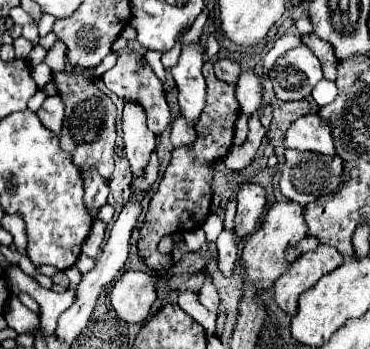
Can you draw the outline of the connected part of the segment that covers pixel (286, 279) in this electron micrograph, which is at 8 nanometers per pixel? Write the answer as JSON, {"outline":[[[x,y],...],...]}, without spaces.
{"outline":[[[320,244],[318,250],[302,254],[296,258],[288,272],[284,272],[274,282],[274,300],[286,314],[296,314],[298,298],[302,292],[310,290],[324,274],[342,266],[344,256],[328,244]]]}

